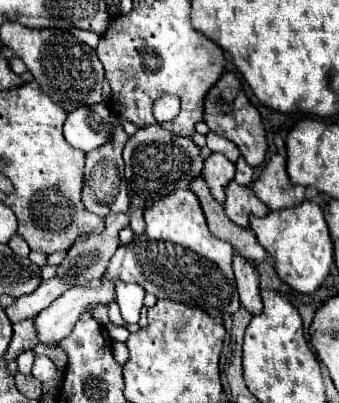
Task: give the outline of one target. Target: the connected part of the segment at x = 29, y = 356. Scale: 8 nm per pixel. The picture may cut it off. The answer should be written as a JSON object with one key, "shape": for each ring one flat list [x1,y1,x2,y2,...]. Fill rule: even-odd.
{"shape":[[34,350,22,352,16,362,18,362,18,372,20,372,20,374,30,374,32,364,34,364]]}

